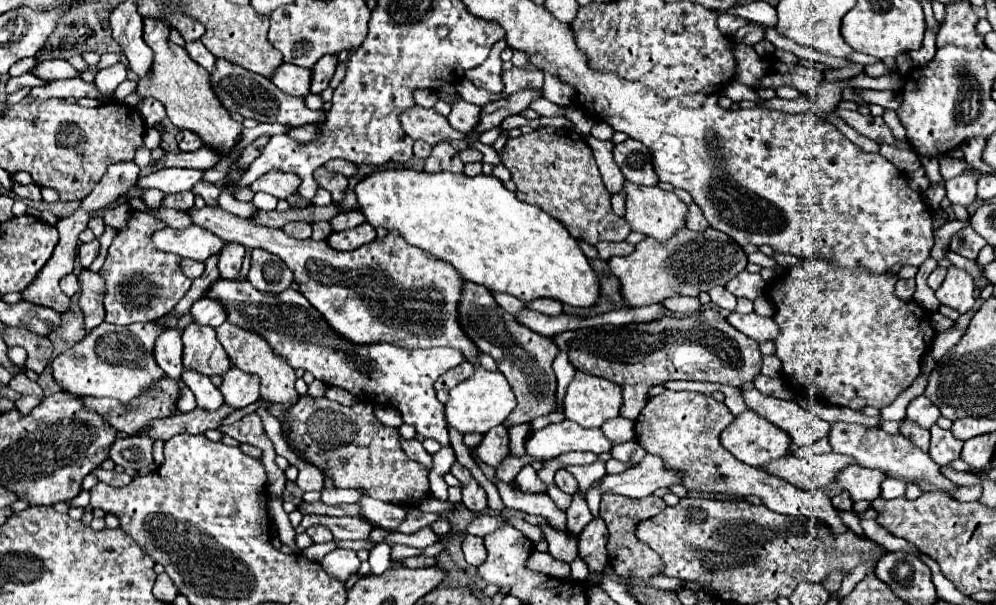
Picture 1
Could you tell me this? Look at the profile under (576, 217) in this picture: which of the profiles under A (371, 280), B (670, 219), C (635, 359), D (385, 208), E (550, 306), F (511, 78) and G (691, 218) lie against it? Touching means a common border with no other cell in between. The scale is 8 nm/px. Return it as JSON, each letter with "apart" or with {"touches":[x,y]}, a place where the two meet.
{"A":"apart","B":{"touches":[628,224]},"C":"apart","D":{"touches":[548,214]},"E":"apart","F":"apart","G":"apart"}

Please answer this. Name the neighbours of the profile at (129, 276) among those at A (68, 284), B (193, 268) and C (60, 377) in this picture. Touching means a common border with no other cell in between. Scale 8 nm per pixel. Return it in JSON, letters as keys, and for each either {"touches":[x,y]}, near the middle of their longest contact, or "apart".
{"A":"apart","B":{"touches":[183,271]},"C":{"touches":[129,324]}}

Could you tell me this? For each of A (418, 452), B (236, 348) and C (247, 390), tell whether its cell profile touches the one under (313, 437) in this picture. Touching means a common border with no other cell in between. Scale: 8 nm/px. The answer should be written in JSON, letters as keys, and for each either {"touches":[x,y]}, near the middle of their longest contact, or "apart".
{"A":{"touches":[409,457]},"B":{"touches":[289,409]},"C":"apart"}

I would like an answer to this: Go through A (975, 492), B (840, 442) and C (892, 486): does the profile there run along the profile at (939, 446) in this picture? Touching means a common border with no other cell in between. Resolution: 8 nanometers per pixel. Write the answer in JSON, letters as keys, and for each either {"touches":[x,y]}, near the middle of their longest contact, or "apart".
{"A":"apart","B":{"touches":[933,459]},"C":"apart"}

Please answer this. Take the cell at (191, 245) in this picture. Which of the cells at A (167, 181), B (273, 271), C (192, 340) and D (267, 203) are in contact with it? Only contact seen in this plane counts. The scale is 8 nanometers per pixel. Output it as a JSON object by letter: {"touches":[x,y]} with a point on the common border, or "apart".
{"A":"apart","B":"apart","C":"apart","D":"apart"}

